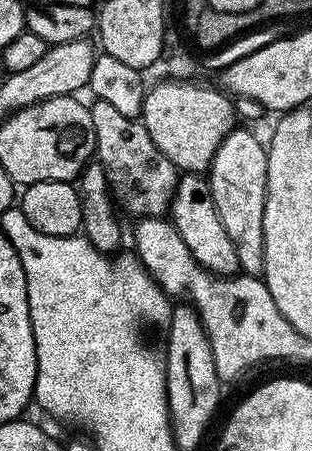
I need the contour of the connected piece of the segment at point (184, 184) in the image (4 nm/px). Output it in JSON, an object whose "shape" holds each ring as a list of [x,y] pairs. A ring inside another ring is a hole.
{"shape":[[[181,173],[176,179],[176,190],[172,193],[170,221],[176,227],[178,236],[190,248],[194,260],[204,270],[217,274],[220,278],[235,278],[241,273],[238,256],[234,252],[234,244],[230,236],[226,236],[226,228],[222,228],[218,212],[214,208],[214,196],[203,173]]]}

